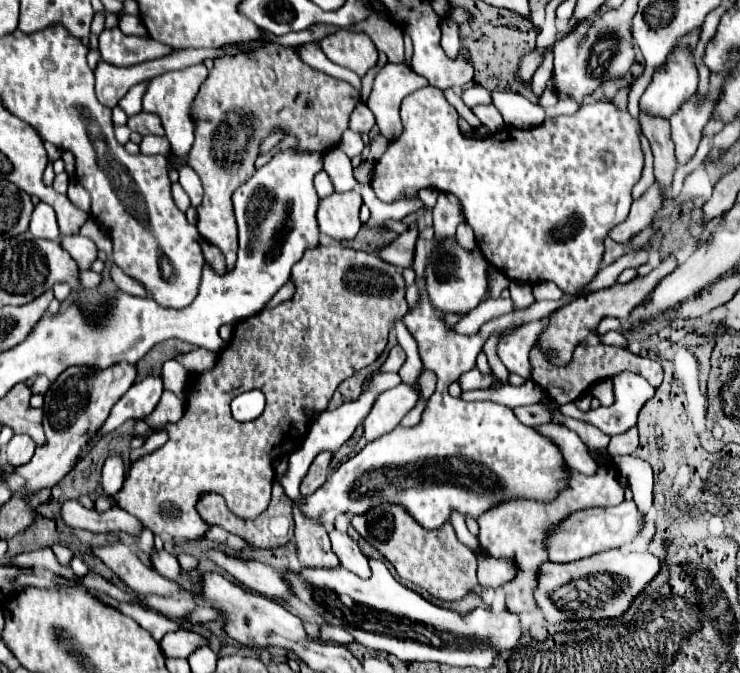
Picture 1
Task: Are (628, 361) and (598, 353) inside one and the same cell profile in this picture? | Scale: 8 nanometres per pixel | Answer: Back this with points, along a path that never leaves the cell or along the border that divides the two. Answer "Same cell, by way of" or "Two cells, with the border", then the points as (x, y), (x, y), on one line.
Same cell, by way of (618, 366), (599, 371)

